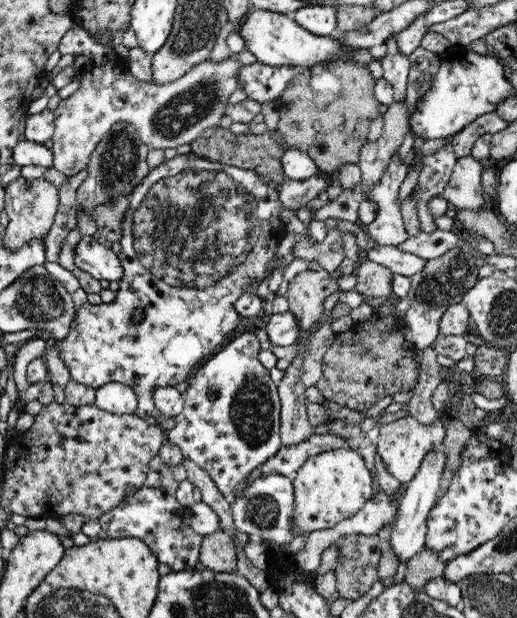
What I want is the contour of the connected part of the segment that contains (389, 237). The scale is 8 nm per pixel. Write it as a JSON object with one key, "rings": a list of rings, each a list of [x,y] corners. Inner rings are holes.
{"rings":[[[396,153],[392,158],[386,173],[382,174],[378,183],[373,185],[373,188],[369,191],[369,197],[371,197],[371,200],[378,205],[376,219],[374,219],[374,221],[371,221],[368,224],[354,223],[354,221],[338,221],[340,228],[344,229],[346,232],[350,232],[350,234],[354,234],[354,238],[356,238],[356,246],[358,246],[358,251],[360,251],[361,254],[364,254],[368,242],[378,242],[382,245],[396,247],[401,243],[404,243],[410,237],[405,223],[403,222],[401,202],[398,199],[400,183],[402,183],[404,177],[406,177],[408,166],[409,165],[404,164],[404,162],[400,160],[398,153]]]}

